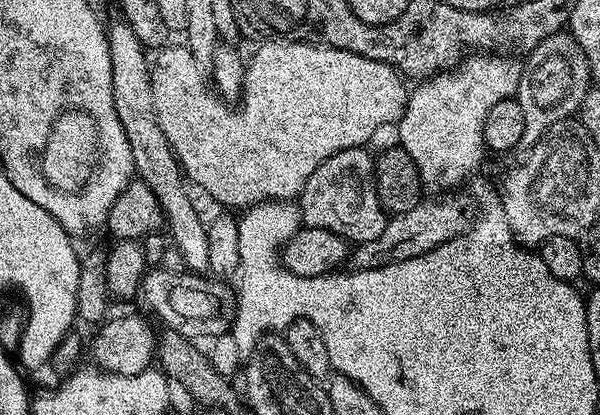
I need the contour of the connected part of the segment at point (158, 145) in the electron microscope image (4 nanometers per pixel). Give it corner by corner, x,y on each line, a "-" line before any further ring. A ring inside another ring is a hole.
125,21
117,22
109,24
106,33
112,57
112,97
116,115
120,117
120,125
124,125
124,135
128,137
128,149
132,149
137,178
142,179
148,189
152,189
152,193
156,193
173,250
174,247
178,250
179,257
190,266
187,268
191,272
209,272
207,224
204,219
202,223
189,193
186,192
188,180
174,150
168,145
168,137
164,137
164,129
160,129
160,121
156,121
156,105
152,101
150,84
152,63
148,58
147,48
142,46
136,33
132,33

